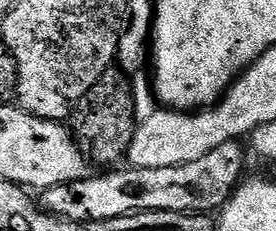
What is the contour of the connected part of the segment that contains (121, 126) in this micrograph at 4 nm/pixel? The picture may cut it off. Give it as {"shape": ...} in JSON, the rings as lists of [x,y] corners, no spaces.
{"shape":[[[117,66],[105,71],[100,82],[77,103],[71,117],[71,131],[87,149],[94,165],[113,166],[116,160],[124,161],[137,126],[133,81]]]}

